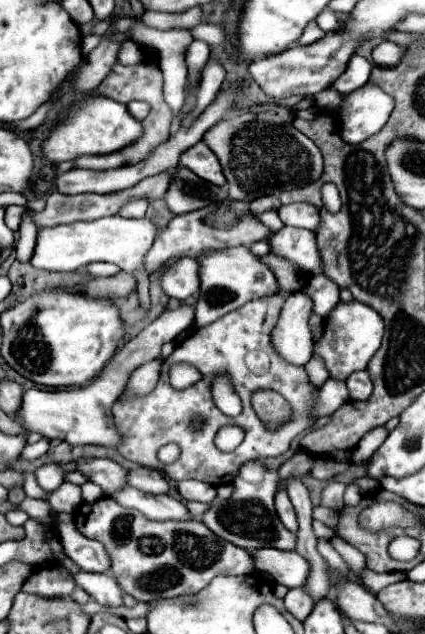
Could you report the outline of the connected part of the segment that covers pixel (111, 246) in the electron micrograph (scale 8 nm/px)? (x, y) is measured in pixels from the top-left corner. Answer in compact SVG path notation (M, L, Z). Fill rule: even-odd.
M119 214L97 218L91 222L73 222L55 228L43 228L39 230L31 264L39 270L49 270L49 272L73 272L91 262L113 262L121 270L135 274L141 307L148 311L151 305L149 279L143 270L143 256L151 248L157 232L159 230L155 222L147 218L123 218Z

